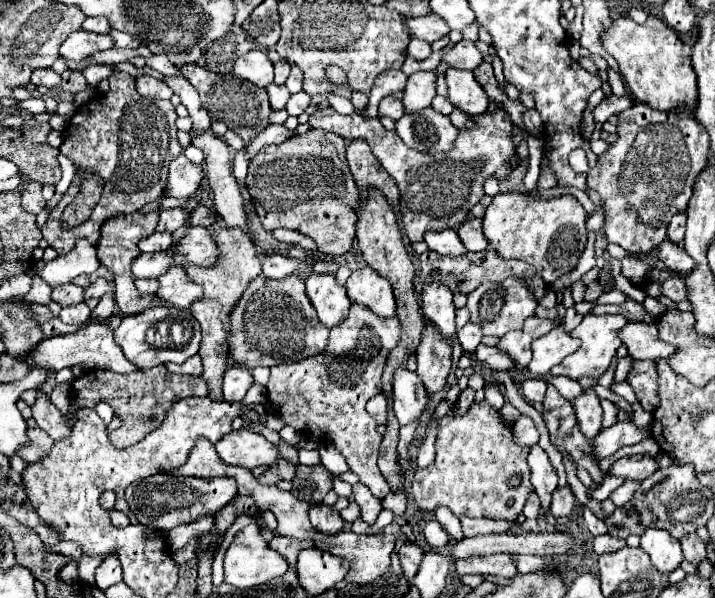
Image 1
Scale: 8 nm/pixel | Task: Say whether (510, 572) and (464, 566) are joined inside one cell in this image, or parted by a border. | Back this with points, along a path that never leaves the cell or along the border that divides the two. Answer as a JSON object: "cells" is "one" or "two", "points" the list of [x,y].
{"cells":"one","points":[[487,566]]}

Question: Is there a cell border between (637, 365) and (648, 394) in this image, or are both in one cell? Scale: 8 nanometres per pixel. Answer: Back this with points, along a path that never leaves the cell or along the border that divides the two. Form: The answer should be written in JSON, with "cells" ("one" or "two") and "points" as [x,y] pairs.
{"cells":"one","points":[[651,369]]}

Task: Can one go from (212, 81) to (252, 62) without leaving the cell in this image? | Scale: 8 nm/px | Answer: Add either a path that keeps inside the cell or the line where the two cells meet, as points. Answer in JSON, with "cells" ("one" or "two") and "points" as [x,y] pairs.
{"cells":"two","points":[[233,73],[236,76],[239,76],[241,79],[248,80],[248,82],[252,82],[252,84],[255,84],[256,86],[266,88]]}

